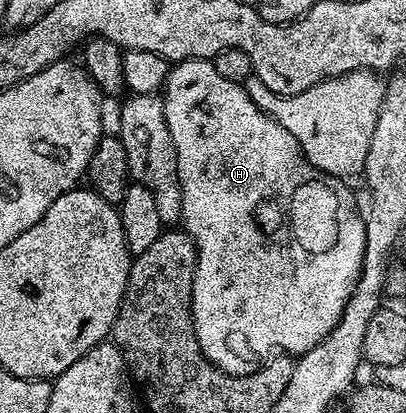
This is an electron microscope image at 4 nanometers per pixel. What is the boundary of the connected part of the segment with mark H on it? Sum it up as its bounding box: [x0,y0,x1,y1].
[162,58,366,374]

